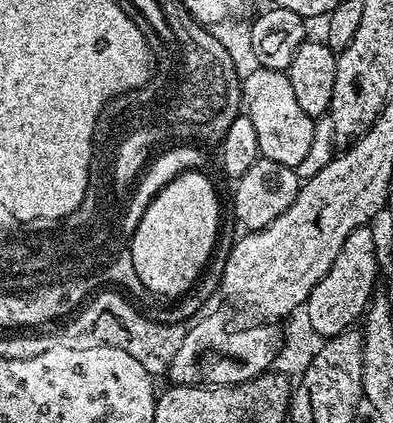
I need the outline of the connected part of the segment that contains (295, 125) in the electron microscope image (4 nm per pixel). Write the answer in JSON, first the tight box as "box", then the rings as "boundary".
{"box":[241,68,314,168],"boundary":[[[253,68],[249,75],[244,75],[241,96],[244,113],[255,126],[260,157],[296,168],[310,151],[314,119],[299,108],[299,100],[295,100],[288,73],[284,70]]]}

